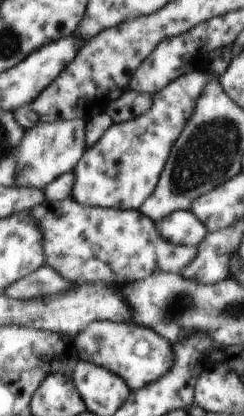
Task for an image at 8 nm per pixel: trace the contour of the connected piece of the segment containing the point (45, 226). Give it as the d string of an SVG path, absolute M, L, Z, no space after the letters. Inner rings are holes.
M73 199L44 201L31 209L29 216L37 223L43 237L45 264L70 283L122 282L147 278L155 273L179 273L197 254L197 246L175 246L164 241L157 232L155 223L139 210L88 207Z

